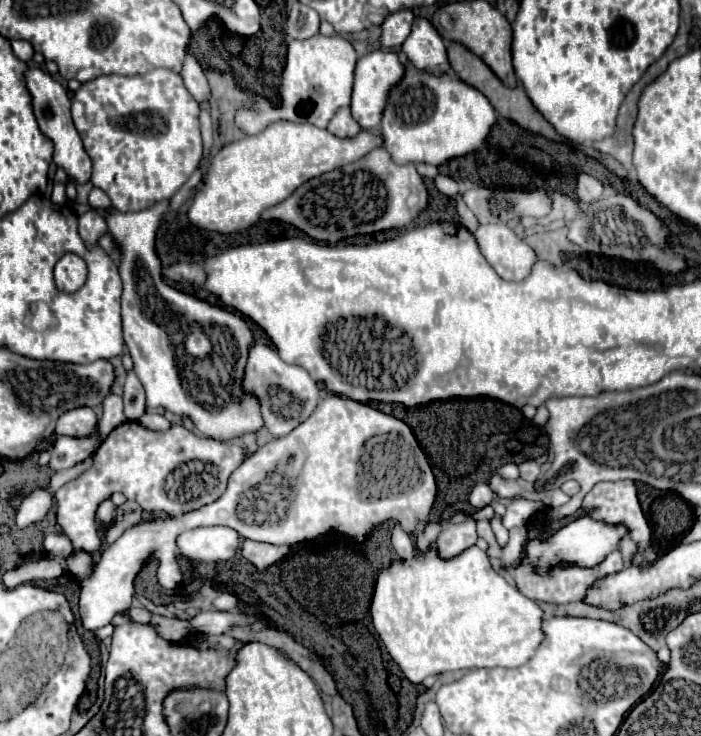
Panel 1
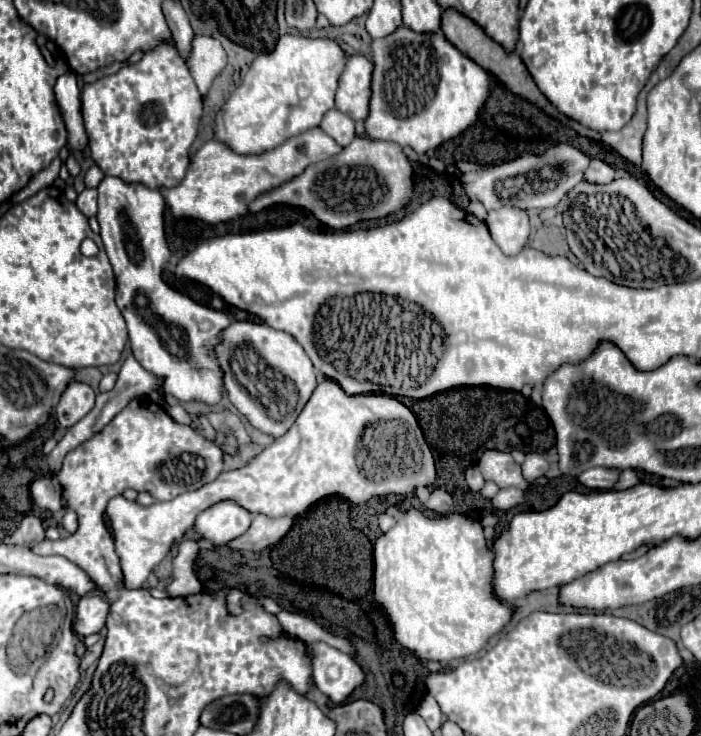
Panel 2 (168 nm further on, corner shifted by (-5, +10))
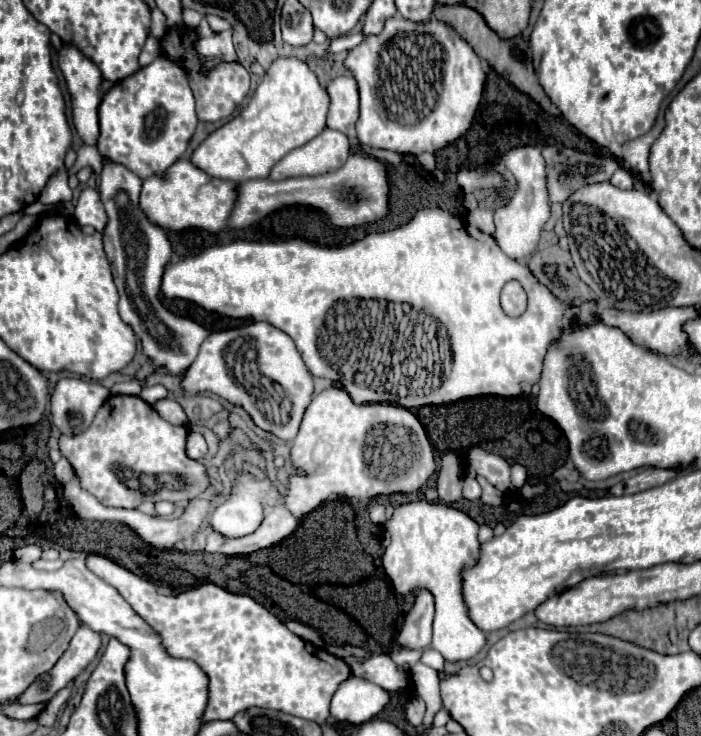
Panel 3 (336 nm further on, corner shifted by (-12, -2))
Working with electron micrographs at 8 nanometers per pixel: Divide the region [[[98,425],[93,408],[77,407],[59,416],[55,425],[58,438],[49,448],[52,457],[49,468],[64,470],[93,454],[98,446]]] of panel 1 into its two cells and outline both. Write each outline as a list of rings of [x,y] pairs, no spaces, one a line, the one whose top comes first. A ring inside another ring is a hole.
[[[77,407],[59,416],[55,425],[55,434],[58,437],[88,438],[97,434],[98,425],[99,420],[93,408]]]
[[[97,435],[88,438],[70,438],[59,436],[50,447],[51,460],[49,468],[53,471],[64,470],[82,462],[87,456],[93,454],[97,448]]]

